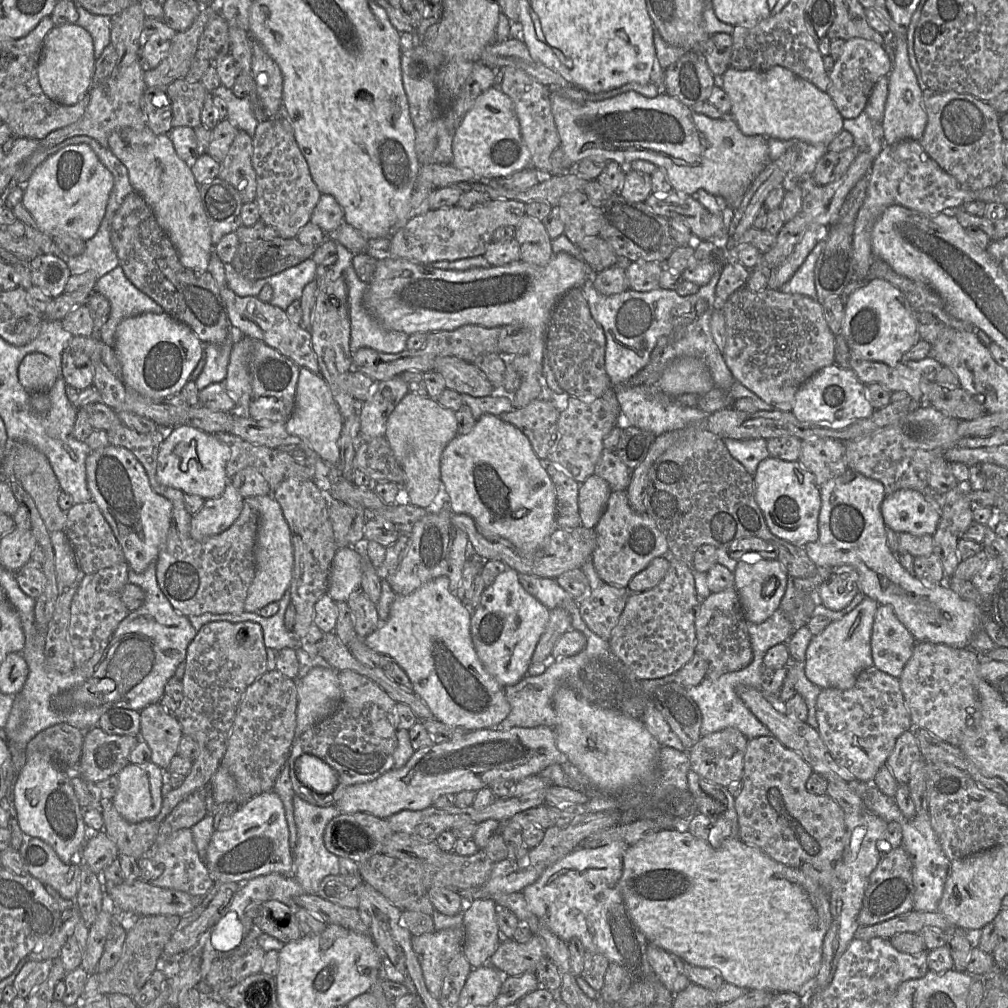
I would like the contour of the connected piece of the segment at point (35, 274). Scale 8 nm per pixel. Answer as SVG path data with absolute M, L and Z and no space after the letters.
M41 254L29 261L31 281L55 299L64 292L71 276L66 262L53 254Z

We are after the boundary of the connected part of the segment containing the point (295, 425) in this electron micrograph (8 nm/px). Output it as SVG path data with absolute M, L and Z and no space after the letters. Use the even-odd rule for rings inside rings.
M300 367L299 379L295 396L294 410L286 422L286 430L290 436L298 436L305 441L325 462L336 466L340 462L339 439L344 425L338 405L333 398L331 390L320 374Z

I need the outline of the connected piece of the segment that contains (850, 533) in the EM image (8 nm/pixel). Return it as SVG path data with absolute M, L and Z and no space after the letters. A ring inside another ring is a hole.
M848 469L820 487L821 509L819 538L803 548L818 569L836 569L844 565L856 568L859 589L879 605L890 606L917 642L969 648L975 633L983 629L986 610L954 592L947 582L927 585L910 574L889 548L881 504L886 497L884 485Z

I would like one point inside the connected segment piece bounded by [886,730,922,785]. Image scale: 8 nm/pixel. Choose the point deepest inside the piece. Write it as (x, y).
(906, 751)

